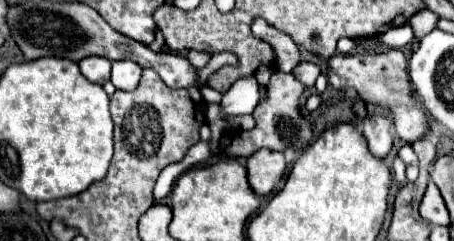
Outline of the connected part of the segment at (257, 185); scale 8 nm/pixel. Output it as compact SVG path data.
M262 148L248 158L246 170L248 170L248 182L252 190L258 196L266 196L282 180L284 170L286 170L286 160L282 152Z

